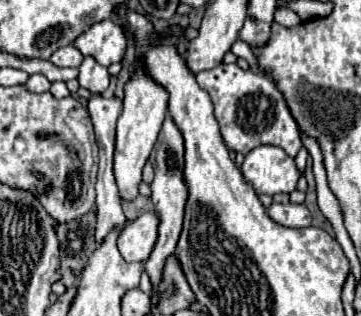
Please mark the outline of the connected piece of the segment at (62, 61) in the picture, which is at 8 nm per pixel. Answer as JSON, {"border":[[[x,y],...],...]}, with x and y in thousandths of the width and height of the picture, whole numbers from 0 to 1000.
{"border":[[[188,139],[177,152],[161,152],[144,177],[139,177],[139,196],[150,209],[166,209],[166,215],[194,215],[194,209],[222,209],[233,190],[233,177],[222,171],[222,158],[205,146],[205,139]]]}

